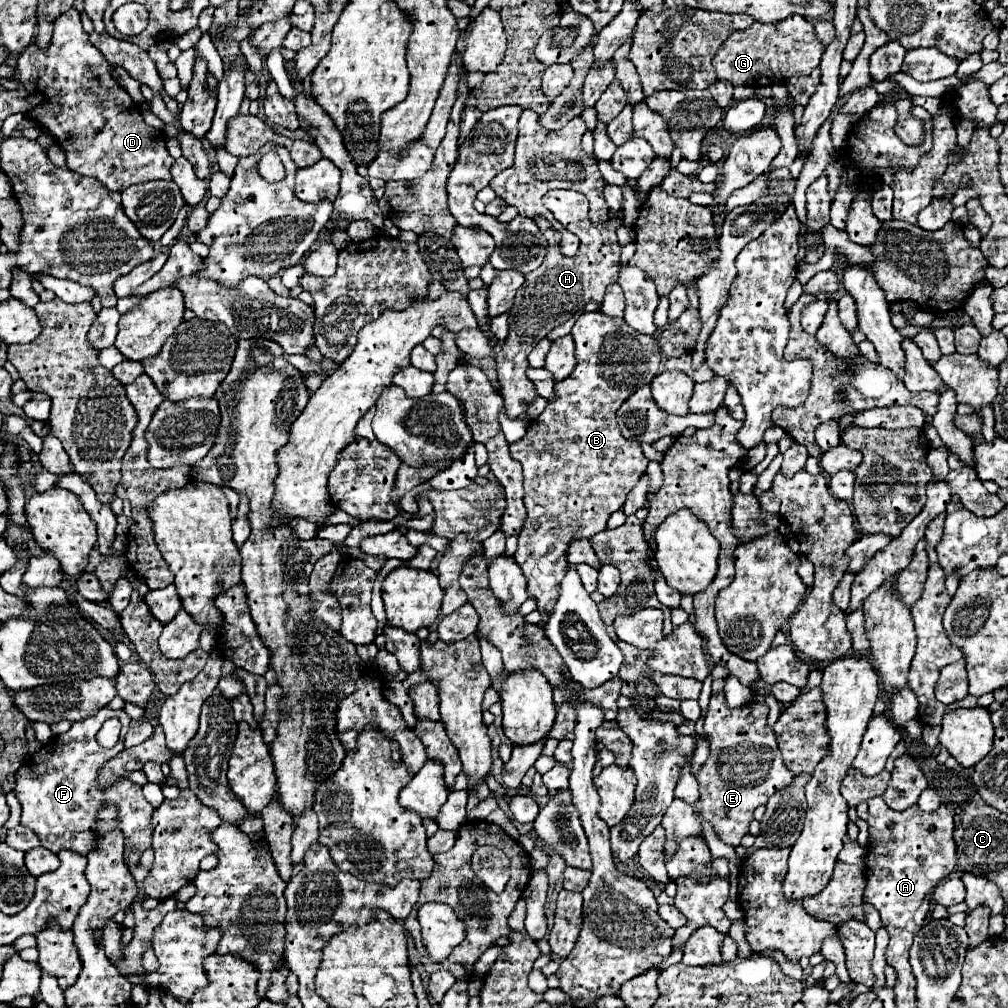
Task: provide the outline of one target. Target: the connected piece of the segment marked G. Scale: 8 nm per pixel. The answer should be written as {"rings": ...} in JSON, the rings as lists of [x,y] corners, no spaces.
{"rings":[[[791,16],[783,22],[755,22],[751,28],[731,32],[727,42],[723,42],[723,46],[717,50],[713,66],[719,80],[727,80],[733,86],[747,84],[759,88],[779,84],[795,74],[811,74],[819,66],[823,50],[825,48],[817,40],[813,24],[803,16]]]}

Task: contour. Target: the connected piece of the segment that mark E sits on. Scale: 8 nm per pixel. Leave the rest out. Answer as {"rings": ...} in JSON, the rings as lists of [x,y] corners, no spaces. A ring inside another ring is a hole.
{"rings":[[[723,692],[721,694],[713,694],[711,696],[711,702],[709,702],[709,710],[707,710],[707,716],[705,716],[705,732],[707,732],[707,738],[711,742],[711,754],[707,758],[707,762],[699,768],[699,772],[695,774],[695,778],[699,780],[699,790],[701,790],[701,796],[695,804],[687,804],[685,800],[681,798],[675,798],[673,804],[667,808],[665,816],[663,816],[663,822],[661,826],[665,828],[665,856],[671,858],[679,846],[679,842],[683,838],[689,838],[689,836],[701,836],[703,834],[703,820],[709,820],[709,824],[713,826],[715,834],[729,846],[739,846],[741,838],[749,832],[749,824],[753,820],[753,810],[761,804],[767,804],[769,796],[777,790],[781,790],[783,786],[791,784],[793,782],[793,774],[791,770],[787,770],[787,766],[783,766],[783,758],[781,758],[781,750],[777,746],[777,738],[773,734],[773,730],[767,726],[767,712],[769,708],[765,704],[757,704],[757,702],[751,702],[751,704],[745,704],[737,710],[731,710],[727,708],[725,704],[725,698],[723,698]],[[749,750],[759,750],[755,752],[755,756],[747,758],[747,754],[751,754]]]}

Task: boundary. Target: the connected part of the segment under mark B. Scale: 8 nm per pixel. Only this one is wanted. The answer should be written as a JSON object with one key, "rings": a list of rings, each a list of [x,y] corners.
{"rings":[[[583,312],[571,330],[571,336],[577,346],[577,366],[571,372],[571,378],[555,382],[557,398],[547,404],[539,418],[531,420],[527,434],[519,442],[511,444],[511,456],[523,466],[523,502],[527,508],[527,522],[519,532],[515,562],[521,566],[527,578],[529,596],[537,598],[537,610],[545,610],[547,616],[559,598],[559,584],[565,576],[565,550],[569,540],[573,536],[591,538],[601,532],[601,526],[607,526],[613,510],[623,506],[629,490],[637,484],[639,476],[649,464],[649,460],[641,454],[639,444],[625,442],[621,436],[615,422],[615,412],[629,394],[659,374],[661,362],[659,344],[653,336],[639,334],[623,318],[611,318],[603,312]]]}

